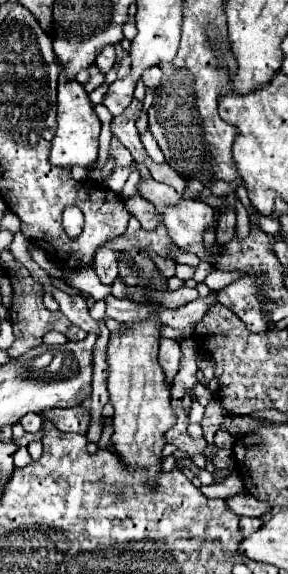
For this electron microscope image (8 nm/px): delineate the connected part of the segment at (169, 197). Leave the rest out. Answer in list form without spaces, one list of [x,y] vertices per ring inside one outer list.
[[[153,178],[139,182],[139,194],[145,196],[149,202],[153,202],[153,206],[155,206],[159,216],[163,216],[165,208],[169,208],[171,204],[177,206],[179,198],[181,198],[175,188],[171,188],[167,184],[159,184]]]

